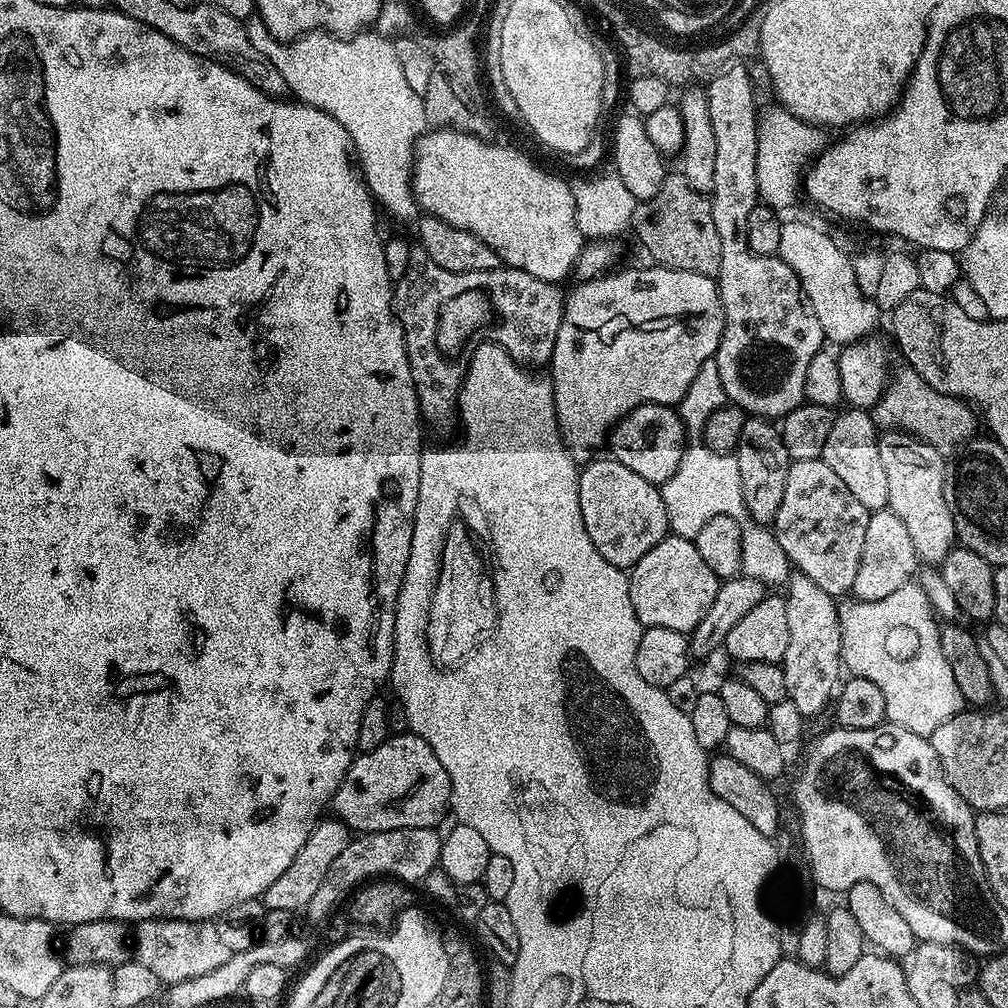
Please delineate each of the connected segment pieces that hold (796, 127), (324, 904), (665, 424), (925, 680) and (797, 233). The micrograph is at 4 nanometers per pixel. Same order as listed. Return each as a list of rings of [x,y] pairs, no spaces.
[[[780,104],[765,109],[763,107],[758,118],[758,161],[755,163],[755,176],[758,178],[759,199],[776,211],[786,212],[800,198],[803,172],[809,162],[825,150],[828,137],[826,138],[821,127],[798,119]]]
[[[403,828],[353,835],[346,850],[342,850],[342,854],[330,862],[330,870],[326,870],[318,891],[314,893],[314,898],[310,898],[306,915],[314,923],[322,923],[339,900],[347,901],[361,885],[377,878],[422,882],[431,872],[437,871],[441,839],[441,833],[436,828]]]
[[[641,404],[613,427],[610,433],[610,456],[611,459],[622,462],[622,466],[630,466],[634,474],[642,474],[646,482],[659,486],[675,474],[678,462],[682,462],[686,447],[684,435],[684,421],[680,419],[679,411],[675,407],[666,404]]]
[[[910,582],[902,586],[902,590],[894,590],[894,594],[878,598],[878,602],[853,599],[851,603],[839,609],[840,658],[843,667],[851,675],[870,678],[870,682],[882,690],[886,701],[887,723],[897,724],[928,738],[934,730],[938,730],[938,726],[942,726],[942,722],[965,711],[966,701],[962,690],[958,690],[958,682],[954,682],[954,670],[950,670],[950,662],[946,662],[942,654],[941,625],[919,584]]]
[[[788,220],[782,223],[782,239],[778,242],[778,255],[798,274],[798,282],[814,310],[818,314],[818,322],[822,322],[822,330],[829,341],[832,340],[837,346],[853,344],[856,341],[871,337],[876,328],[876,323],[882,317],[882,312],[877,308],[872,298],[864,296],[862,290],[858,288],[858,281],[854,276],[853,257],[843,252],[836,245],[836,240],[828,232],[823,232],[820,228],[815,228],[812,224],[807,224],[804,220]]]

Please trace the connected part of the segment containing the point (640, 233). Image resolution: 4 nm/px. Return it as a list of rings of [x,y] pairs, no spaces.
[[[667,173],[658,194],[637,203],[630,226],[655,259],[653,261],[661,267],[690,270],[713,278],[719,275],[721,242],[714,225],[711,201],[689,186],[683,173]]]

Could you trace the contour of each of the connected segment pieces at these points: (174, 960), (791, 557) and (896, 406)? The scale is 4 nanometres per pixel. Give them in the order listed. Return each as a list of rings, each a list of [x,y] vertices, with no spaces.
[[[141,920],[131,929],[130,936],[134,941],[135,960],[142,962],[142,966],[148,967],[153,974],[158,974],[161,985],[164,986],[210,974],[232,956],[232,952],[226,950],[216,925],[211,920]]]
[[[824,459],[792,460],[786,474],[786,491],[774,521],[778,546],[786,550],[789,565],[799,575],[810,578],[833,598],[848,596],[858,562],[862,562],[862,546],[866,542],[866,522],[870,513]]]
[[[901,368],[897,376],[895,373],[891,377],[882,397],[875,404],[874,419],[877,425],[908,432],[941,450],[947,450],[951,444],[963,445],[975,433],[972,431],[976,428],[976,420],[978,424],[973,405],[961,400],[959,396],[947,396],[934,390],[913,368]]]

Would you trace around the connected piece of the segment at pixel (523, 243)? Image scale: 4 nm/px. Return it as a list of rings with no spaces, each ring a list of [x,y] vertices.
[[[437,128],[425,131],[424,135],[417,140],[412,157],[412,192],[416,196],[417,205],[427,215],[442,218],[442,222],[446,222],[450,226],[458,226],[458,230],[466,230],[470,234],[482,238],[482,242],[486,242],[486,246],[490,246],[490,250],[497,252],[501,261],[507,267],[522,270],[534,278],[542,278],[548,284],[559,285],[561,283],[560,280],[573,275],[576,260],[580,256],[580,249],[586,243],[575,222],[575,202],[572,184],[569,181],[564,181],[560,176],[555,176],[552,172],[547,172],[544,168],[539,168],[526,153],[519,152],[516,148],[507,148],[504,144],[491,144],[488,138],[484,136],[474,136],[470,132],[459,132],[456,128]]]

